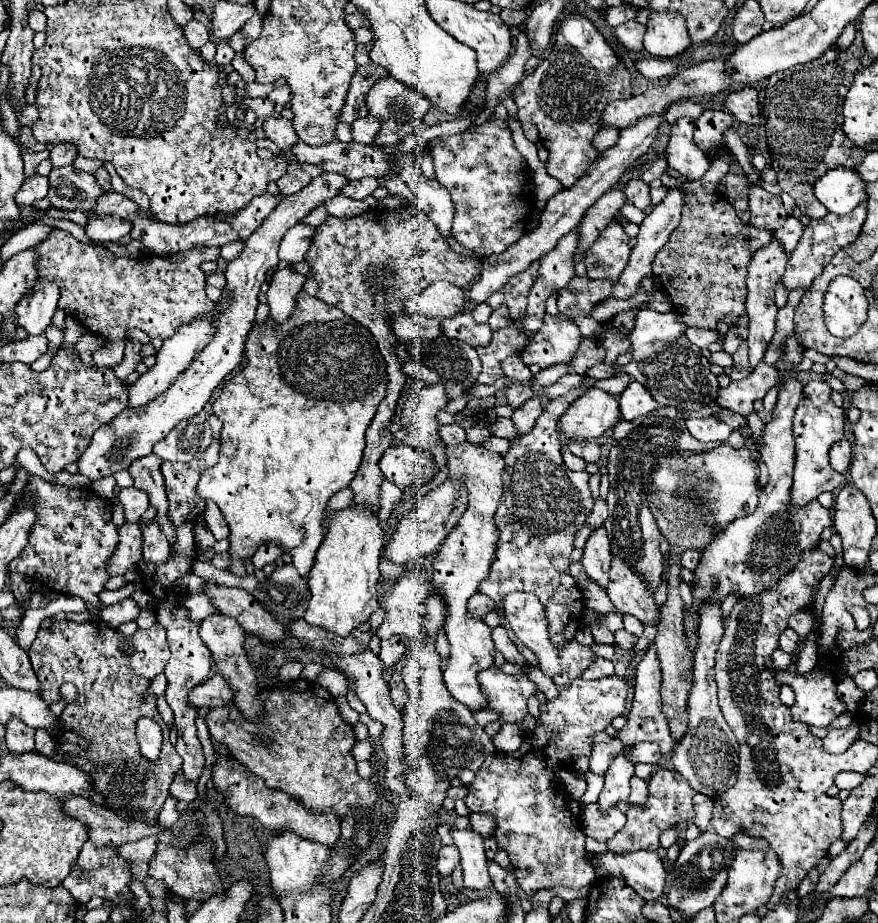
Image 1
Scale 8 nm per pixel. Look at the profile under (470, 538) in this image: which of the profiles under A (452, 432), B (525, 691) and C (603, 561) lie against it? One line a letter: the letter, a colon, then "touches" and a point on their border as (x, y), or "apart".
A: touches (455, 444)
B: touches (480, 686)
C: apart

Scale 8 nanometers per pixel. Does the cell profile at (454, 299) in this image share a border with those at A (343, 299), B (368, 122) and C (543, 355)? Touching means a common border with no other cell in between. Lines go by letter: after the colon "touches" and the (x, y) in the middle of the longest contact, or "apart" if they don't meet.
A: touches (427, 286)
B: apart
C: apart

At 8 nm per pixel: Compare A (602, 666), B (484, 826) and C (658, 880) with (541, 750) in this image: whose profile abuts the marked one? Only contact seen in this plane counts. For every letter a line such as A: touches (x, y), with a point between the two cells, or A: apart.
A: touches (597, 677)
B: touches (492, 815)
C: touches (594, 868)

